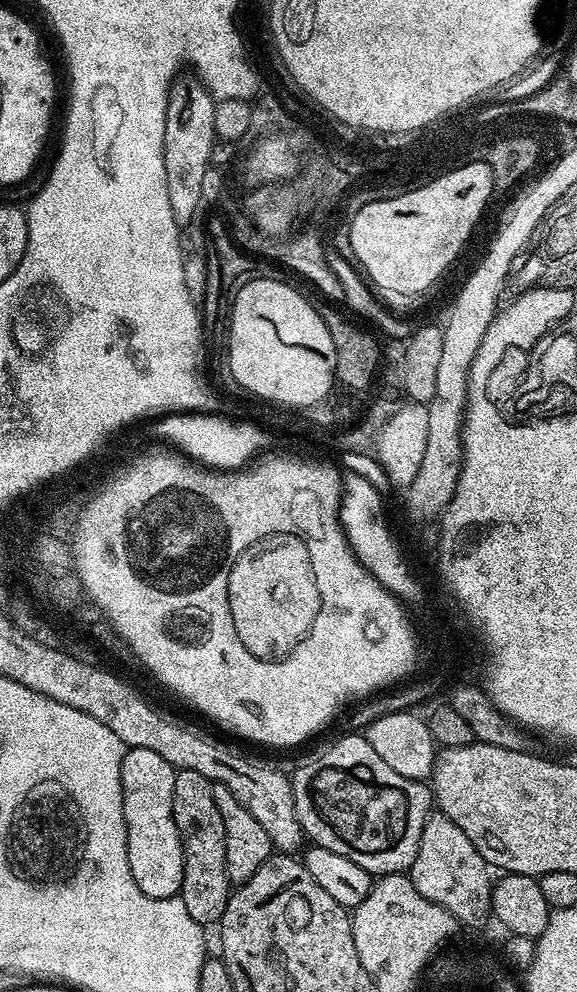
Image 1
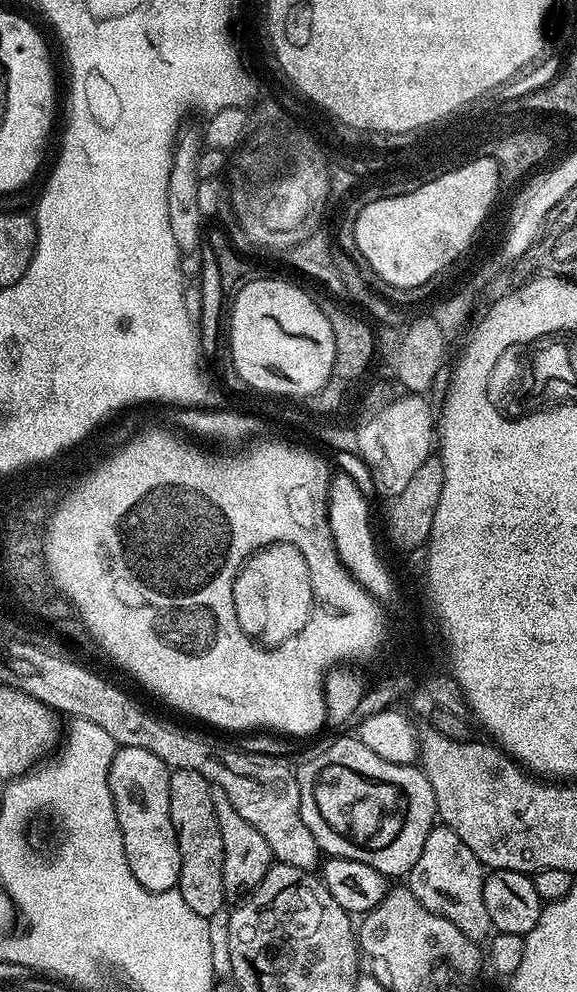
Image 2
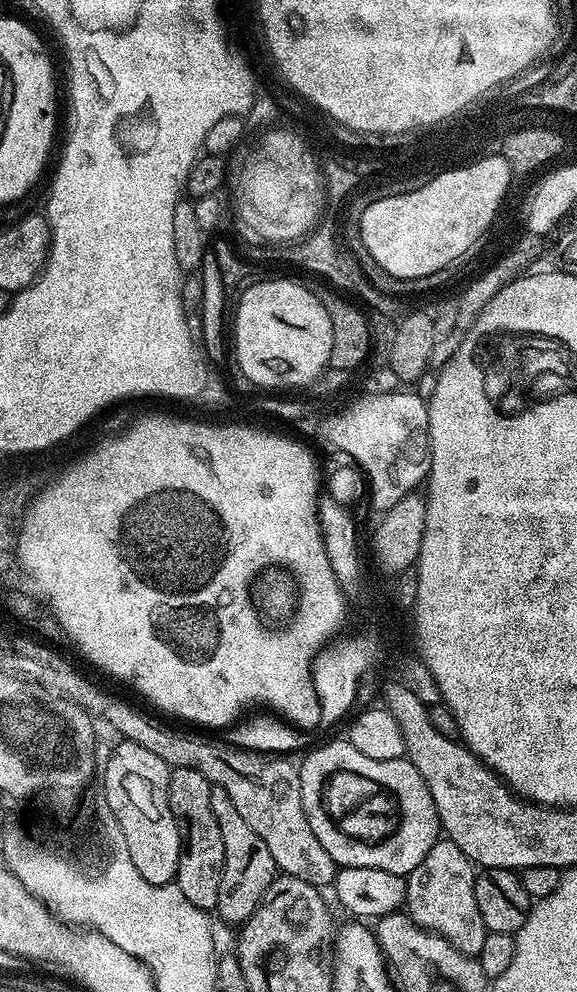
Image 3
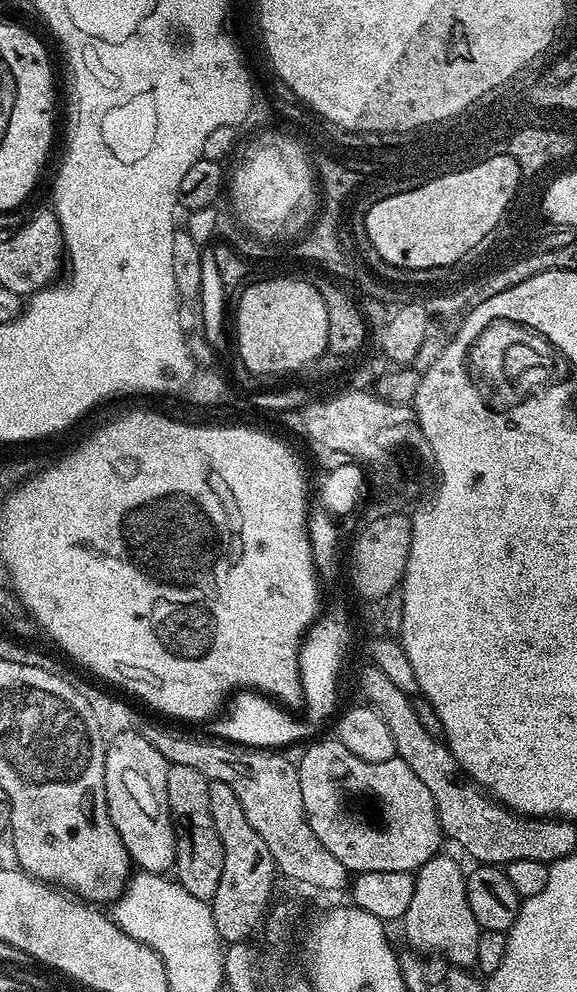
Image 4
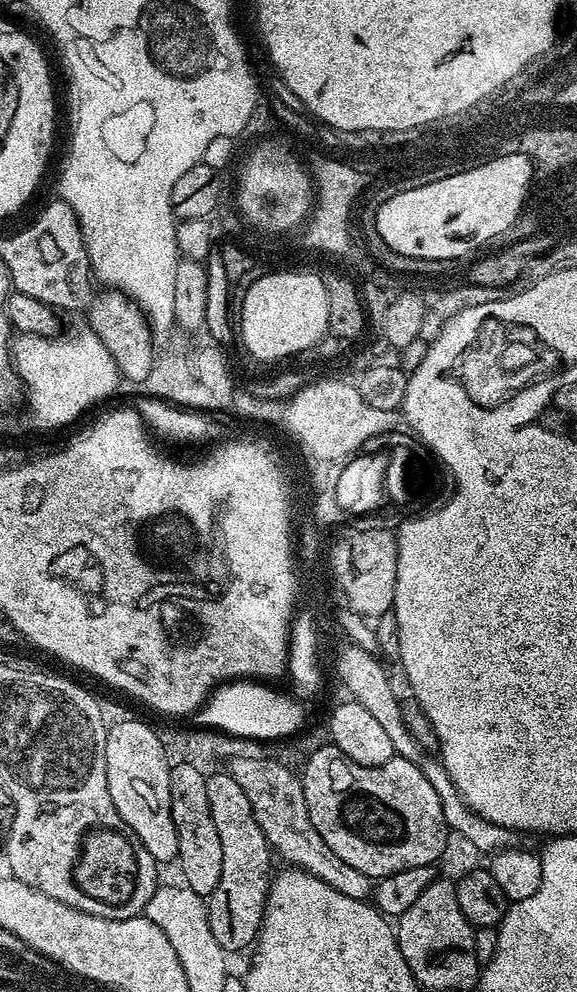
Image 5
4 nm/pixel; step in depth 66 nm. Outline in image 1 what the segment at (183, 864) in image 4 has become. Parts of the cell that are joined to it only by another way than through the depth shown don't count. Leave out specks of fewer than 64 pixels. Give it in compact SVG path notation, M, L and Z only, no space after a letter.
M198 770L177 771L174 778L174 822L180 831L180 841L184 847L184 869L179 900L186 906L190 918L202 926L219 925L222 914L228 909L230 885L226 874L226 826L222 826L222 814L218 814L218 802L214 802L213 781L206 779Z

